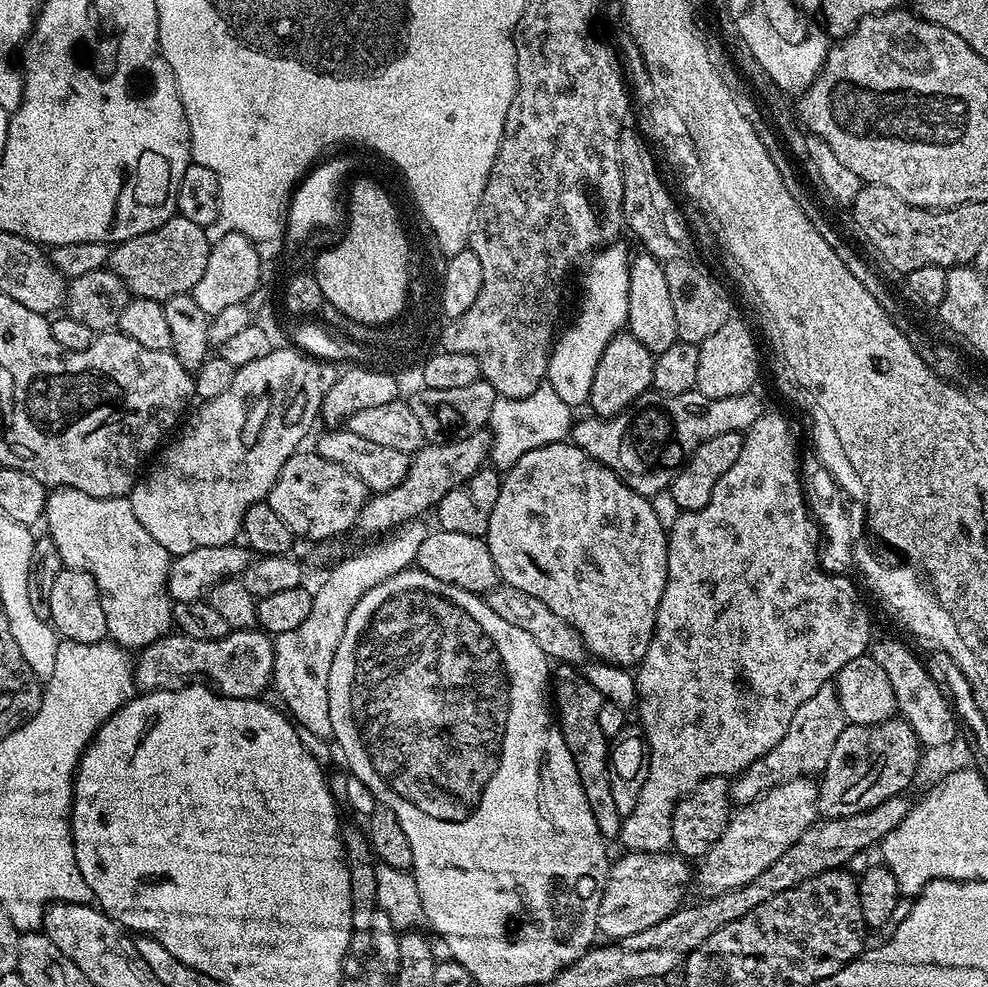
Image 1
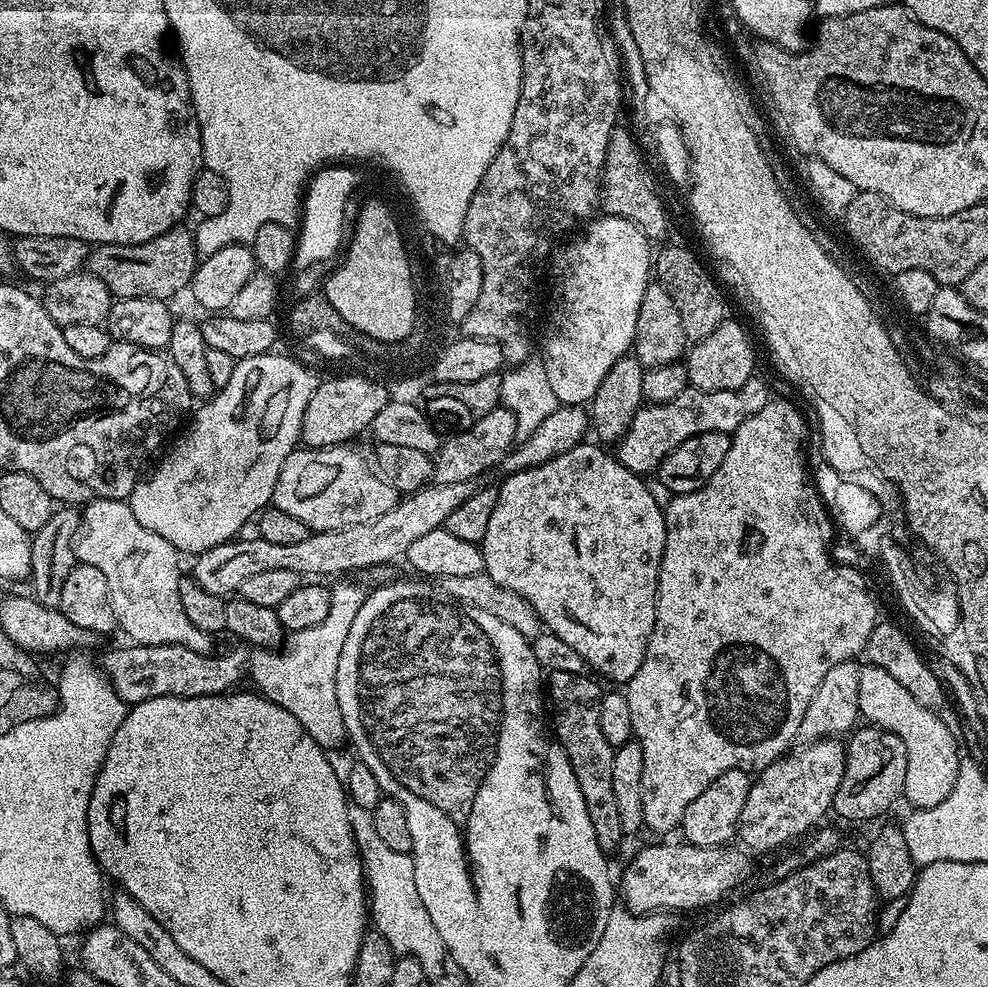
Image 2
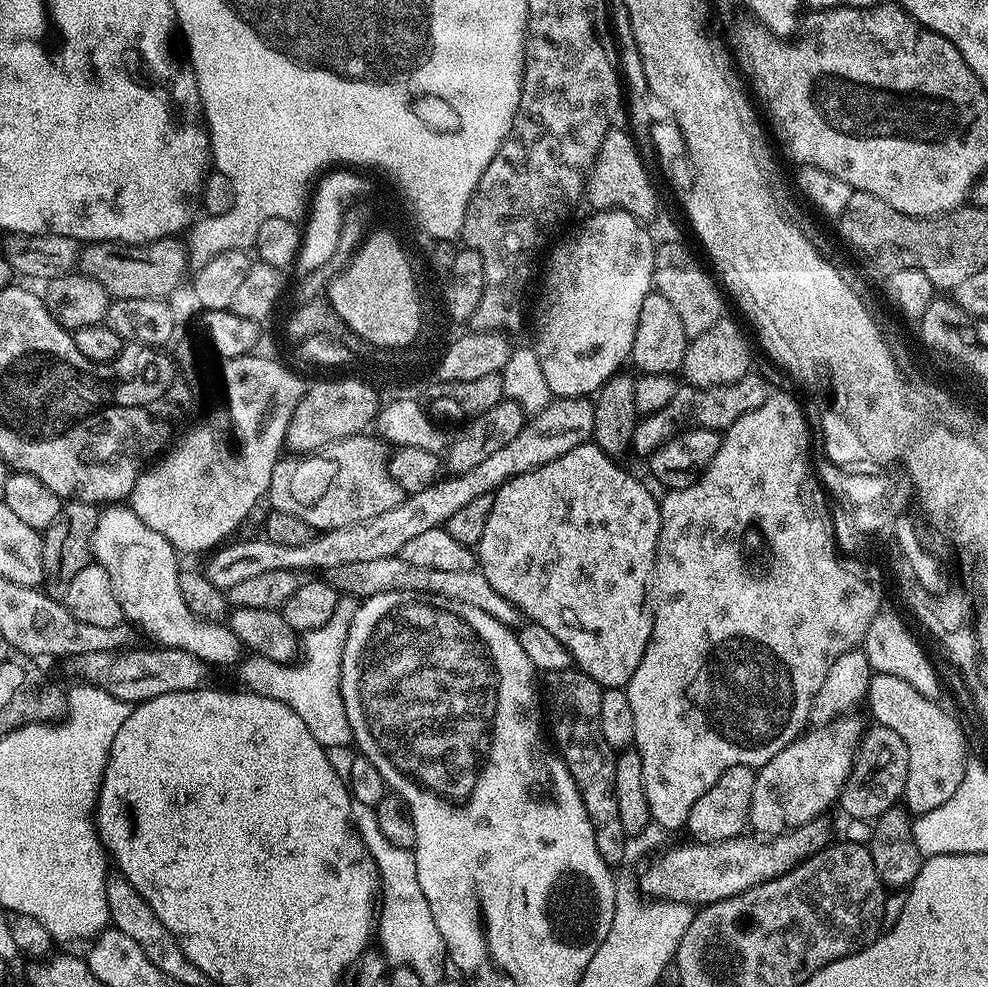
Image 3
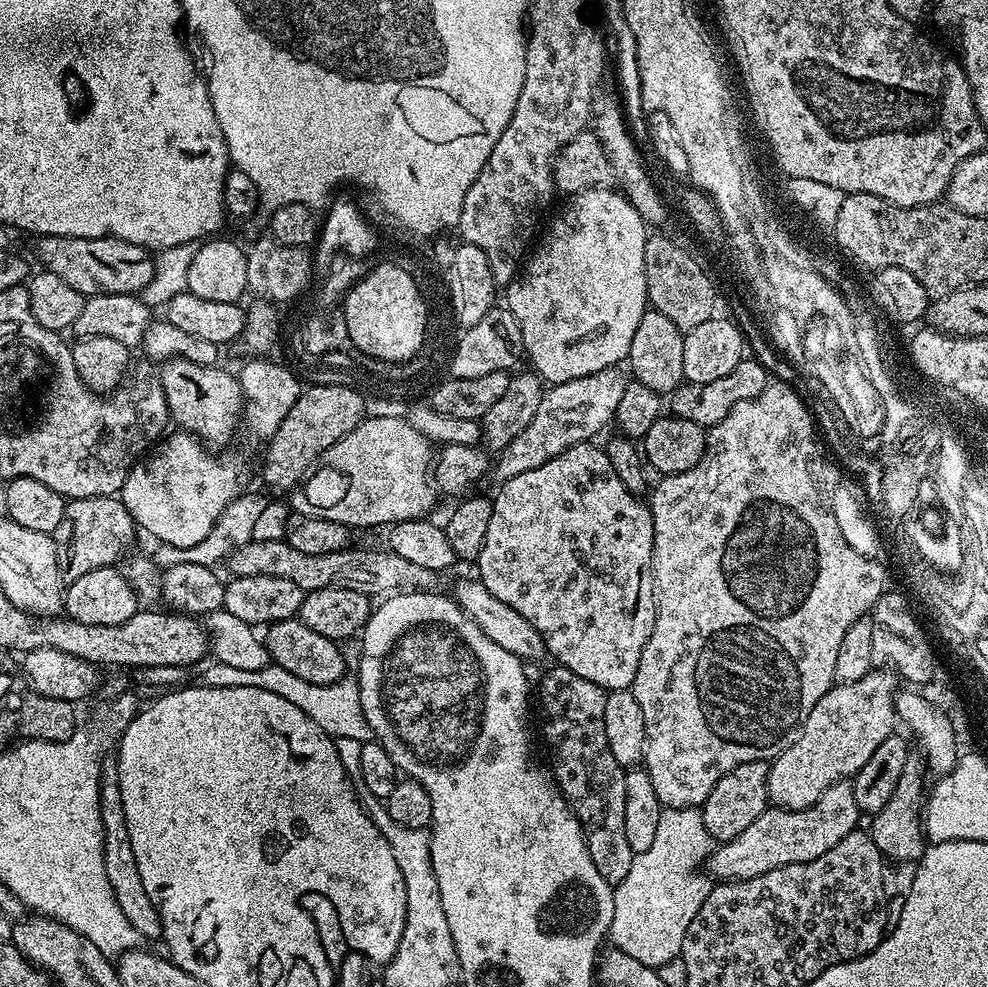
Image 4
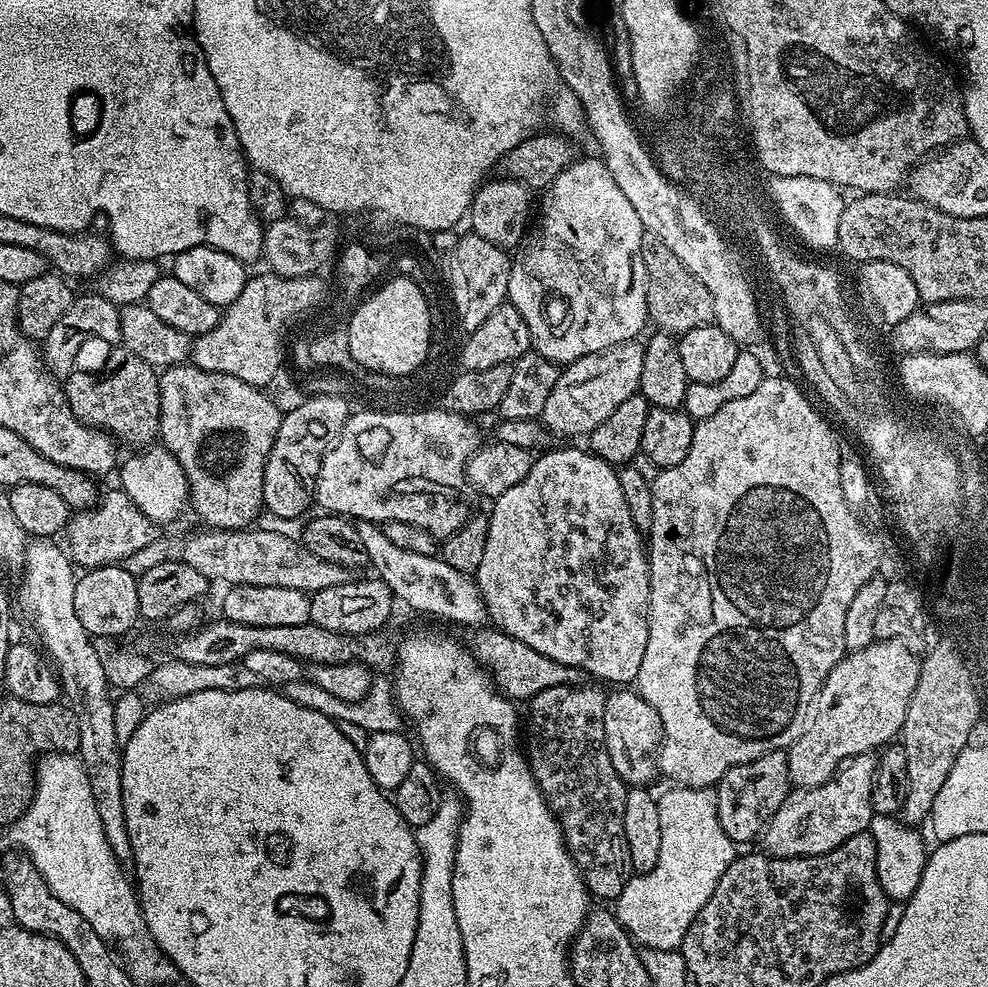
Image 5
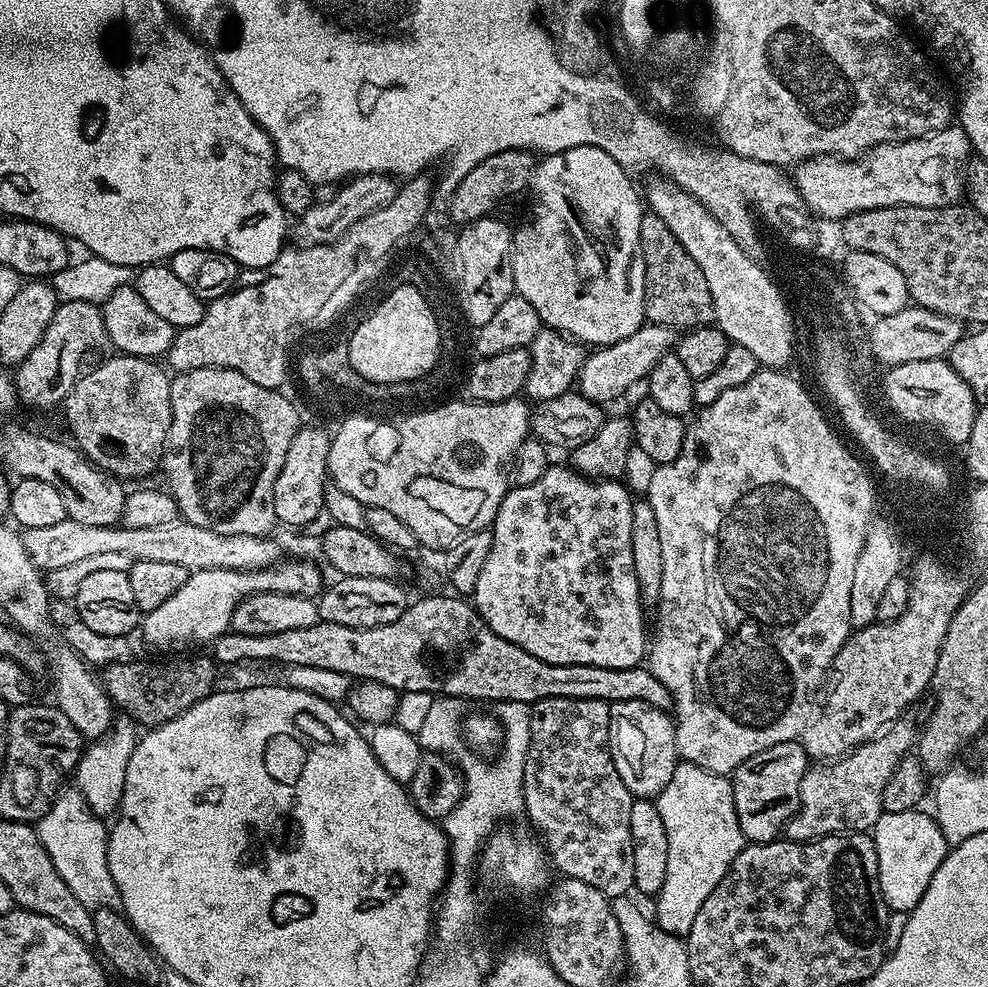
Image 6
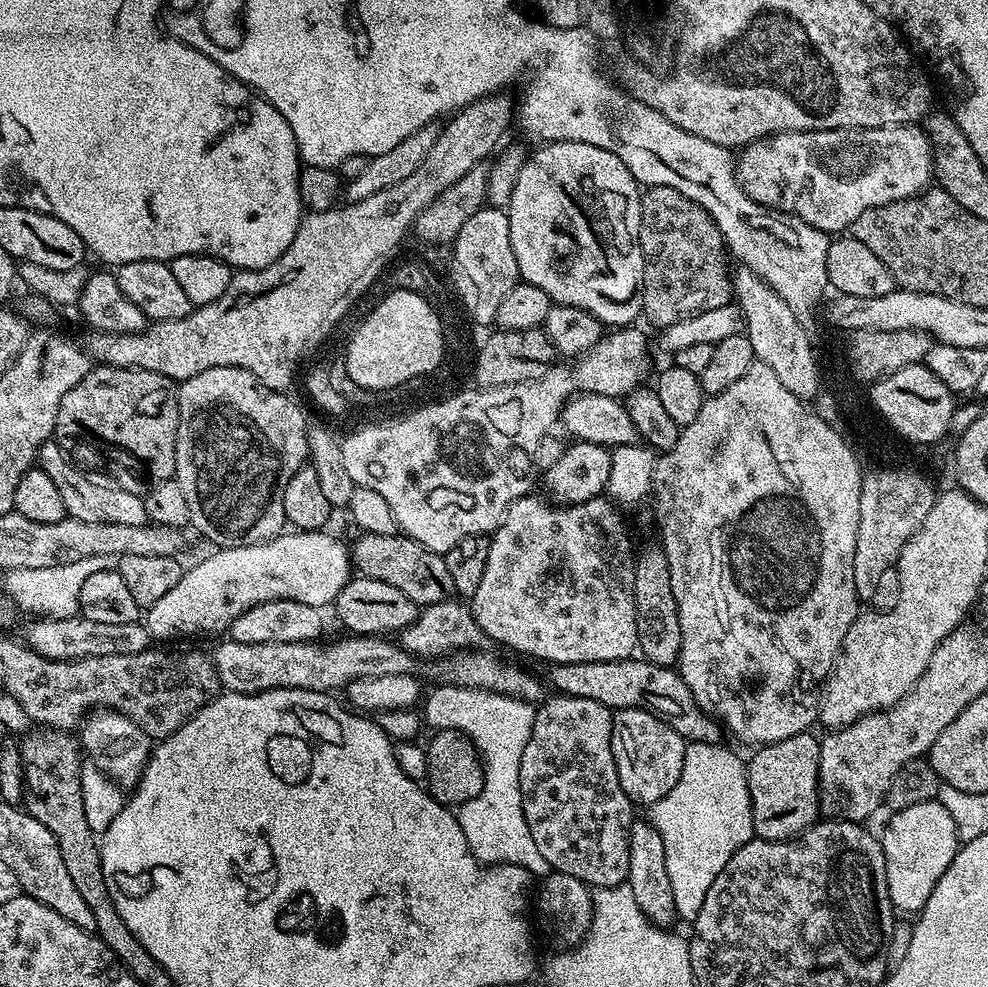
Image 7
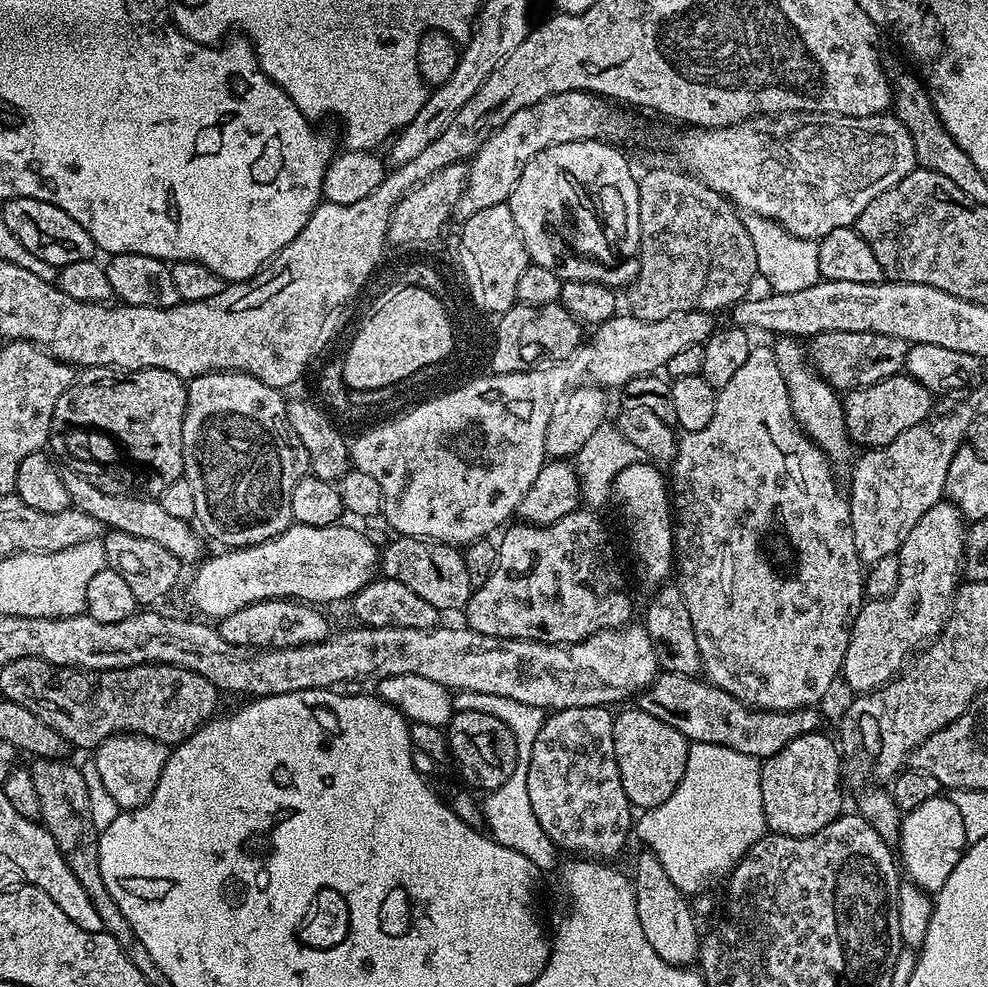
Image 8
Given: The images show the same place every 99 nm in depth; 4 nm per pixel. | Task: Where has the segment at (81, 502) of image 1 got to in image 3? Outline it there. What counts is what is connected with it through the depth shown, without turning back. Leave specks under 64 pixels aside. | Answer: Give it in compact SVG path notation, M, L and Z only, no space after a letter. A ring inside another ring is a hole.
M108 506L99 513L96 519L96 528L92 531L90 552L95 563L100 564L102 570L106 570L106 574L110 574L110 586L114 586L114 594L118 594L118 602L124 611L125 621L131 622L133 625L138 624L142 629L148 631L156 639L153 641L157 645L186 650L203 660L208 666L212 666L212 664L232 666L241 659L240 639L232 632L227 623L203 620L202 617L193 614L190 606L186 606L186 598L182 598L180 589L180 572L178 567L176 568L176 559L178 559L176 549L170 542L166 542L166 538L162 538L162 534L158 534L158 530L150 530L150 526L146 526L146 522L142 522L142 518L138 518L138 514L134 514L131 507Z

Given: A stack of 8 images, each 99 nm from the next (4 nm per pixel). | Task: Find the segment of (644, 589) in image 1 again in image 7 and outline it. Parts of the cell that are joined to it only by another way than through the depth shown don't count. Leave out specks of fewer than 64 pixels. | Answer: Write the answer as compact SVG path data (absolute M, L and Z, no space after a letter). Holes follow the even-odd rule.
M536 494L520 496L513 500L506 514L500 520L500 525L490 536L490 558L486 558L486 571L482 574L482 583L478 590L470 597L472 616L478 622L481 632L489 641L497 640L524 656L533 656L536 660L545 660L548 666L553 664L581 664L582 662L602 662L603 660L626 660L637 651L636 635L638 622L634 610L634 548L632 540L627 536L628 528L624 525L624 516L611 499L595 496L581 504L565 504L557 506L547 499L539 500Z

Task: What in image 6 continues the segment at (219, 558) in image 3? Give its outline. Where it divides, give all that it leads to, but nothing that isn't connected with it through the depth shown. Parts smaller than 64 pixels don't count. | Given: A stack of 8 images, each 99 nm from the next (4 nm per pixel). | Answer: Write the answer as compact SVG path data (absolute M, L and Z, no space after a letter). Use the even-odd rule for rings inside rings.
M645 322L638 330L634 330L634 334L630 334L630 338L622 338L622 342L605 344L589 351L580 367L579 394L601 406L607 405L607 400L618 399L631 384L639 380L640 383L647 381L650 370L654 370L657 362L675 349L677 339L677 329Z

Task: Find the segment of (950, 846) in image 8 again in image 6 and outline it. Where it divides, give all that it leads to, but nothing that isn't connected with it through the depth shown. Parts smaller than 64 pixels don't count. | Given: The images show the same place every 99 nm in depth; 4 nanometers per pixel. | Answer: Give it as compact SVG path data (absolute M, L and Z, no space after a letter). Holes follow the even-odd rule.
M921 809L910 811L881 812L878 822L871 831L872 840L875 842L875 853L878 854L879 888L882 890L883 900L889 911L906 912L911 910L921 901L926 887L950 851L950 845L945 840L941 828L931 813L924 813Z

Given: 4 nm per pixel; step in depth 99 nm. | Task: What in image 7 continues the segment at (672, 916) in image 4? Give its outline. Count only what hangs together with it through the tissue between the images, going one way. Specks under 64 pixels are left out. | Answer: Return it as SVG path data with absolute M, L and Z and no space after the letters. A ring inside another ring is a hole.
M689 743L684 749L682 774L678 774L674 790L650 808L650 823L662 834L662 846L666 846L666 874L670 874L676 914L685 922L696 919L706 890L726 870L726 862L754 839L748 766L743 755L740 757L724 747Z

